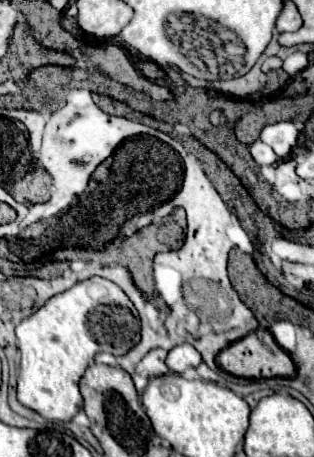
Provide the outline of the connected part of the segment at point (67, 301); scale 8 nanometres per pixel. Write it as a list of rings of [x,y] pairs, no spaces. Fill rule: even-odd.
[[[90,277],[78,281],[74,287],[50,297],[36,313],[26,317],[16,327],[18,349],[22,353],[22,363],[18,371],[18,401],[40,413],[50,421],[70,421],[82,409],[82,397],[78,391],[78,381],[96,353],[108,351],[112,355],[124,355],[140,341],[140,319],[138,311],[128,299],[128,295],[112,281],[104,277]]]

